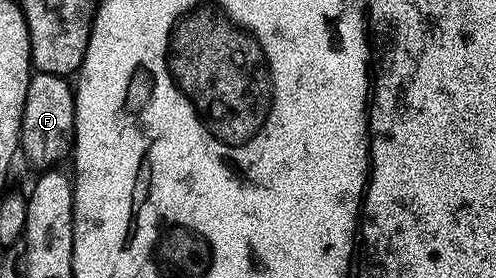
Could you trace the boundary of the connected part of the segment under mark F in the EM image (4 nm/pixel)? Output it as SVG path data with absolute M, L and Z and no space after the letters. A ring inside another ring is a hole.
M36 72L32 76L27 94L25 95L25 107L23 108L23 126L19 128L19 139L21 142L22 156L27 156L31 165L36 165L36 170L47 171L58 161L63 161L72 156L73 142L75 140L75 95L68 78L49 75L48 73Z

